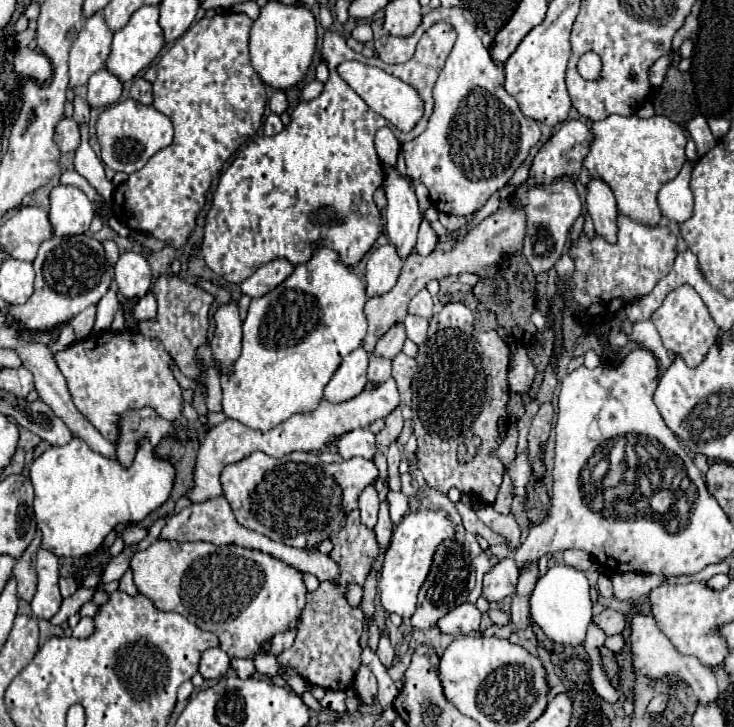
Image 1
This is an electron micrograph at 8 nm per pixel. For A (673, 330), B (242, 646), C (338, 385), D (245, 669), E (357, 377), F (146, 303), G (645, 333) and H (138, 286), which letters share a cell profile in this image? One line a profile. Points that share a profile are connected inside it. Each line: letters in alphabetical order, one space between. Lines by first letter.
A
B
C E
D
F
G
H

